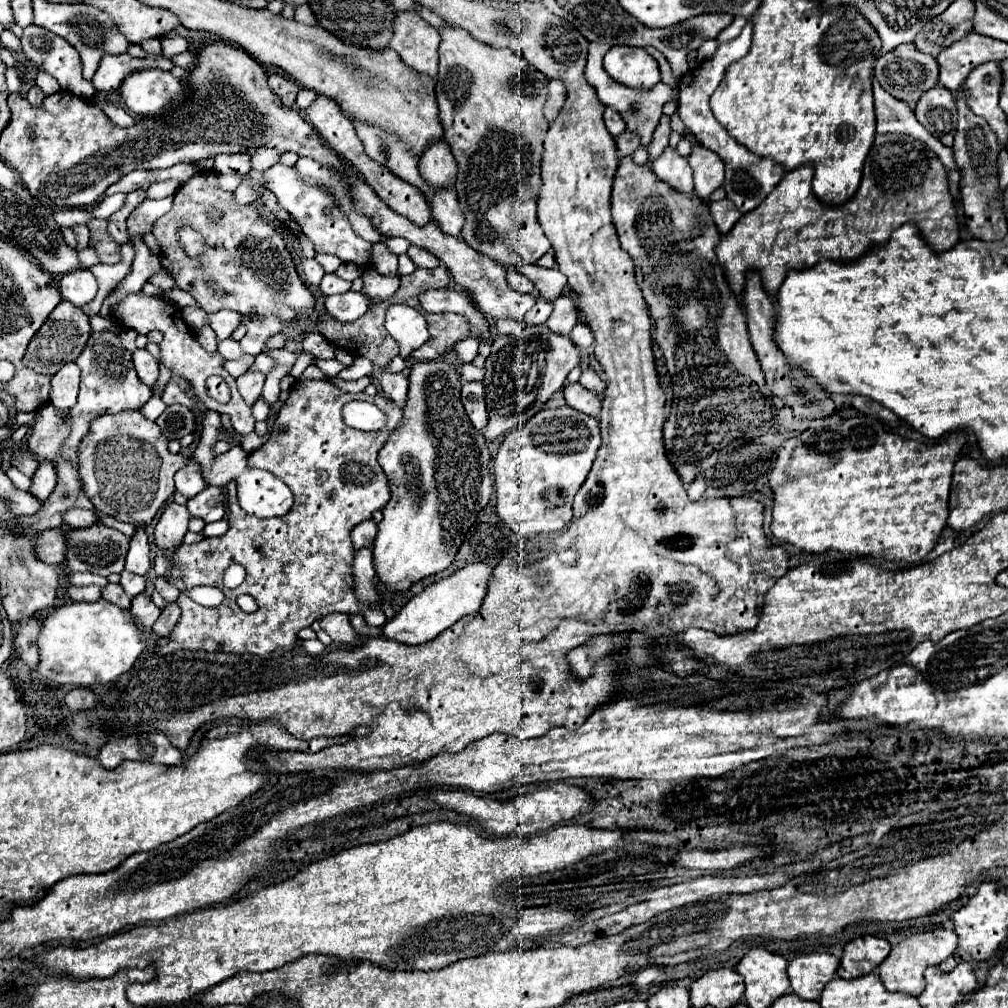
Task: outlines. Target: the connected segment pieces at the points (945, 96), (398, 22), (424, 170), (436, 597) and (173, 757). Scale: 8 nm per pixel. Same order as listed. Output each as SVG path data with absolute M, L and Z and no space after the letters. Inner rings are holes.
M935 85L925 91L915 107L917 121L943 145L951 147L957 131L957 107L955 97L943 85Z
M397 11L393 19L393 37L389 47L395 49L401 59L413 67L417 73L427 73L437 77L439 65L439 31L421 19L415 11Z
M433 141L419 159L419 173L433 189L453 187L457 181L457 163L445 141Z
M473 563L437 583L431 583L429 587L423 589L421 595L415 595L399 611L399 615L395 615L383 627L383 635L387 639L393 639L393 641L399 641L405 645L421 645L421 643L435 639L439 633L443 633L447 627L451 627L463 615L473 615L479 611L483 597L487 593L487 583L493 575L491 571L493 571L493 567L489 567L485 563Z
M163 733L129 735L129 737L111 739L99 751L99 761L105 769L115 769L125 759L163 763L163 765L181 765L183 753L175 749Z

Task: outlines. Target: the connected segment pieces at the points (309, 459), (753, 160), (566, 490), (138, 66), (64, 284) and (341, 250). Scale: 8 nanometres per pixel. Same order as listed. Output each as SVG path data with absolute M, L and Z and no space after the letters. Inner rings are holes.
M311 379L311 381L297 381L289 393L289 399L281 407L277 421L273 425L271 437L265 445L261 445L257 451L249 455L247 465L259 467L275 477L279 477L291 491L293 491L293 507L283 517L273 519L259 519L249 513L245 513L237 503L237 487L233 481L227 485L229 501L231 501L231 527L223 537L207 537L193 545L179 545L171 557L173 567L181 567L185 587L197 587L197 585L211 585L225 593L225 599L219 607L201 607L193 603L187 595L179 595L179 607L181 607L181 619L177 627L173 629L169 643L165 647L157 647L155 651L159 655L173 653L177 649L205 649L209 653L213 651L225 651L225 653L251 653L259 657L279 657L287 655L295 643L297 643L297 631L309 627L313 621L329 615L329 613L359 613L359 601L355 597L353 589L353 575L351 575L351 563L353 563L353 545L351 545L351 529L359 525L365 519L371 519L373 511L383 509L389 501L389 485L387 477L377 463L377 453L385 445L389 433L399 425L403 411L381 395L367 395L367 393L345 393L339 387L335 387L327 379ZM349 399L359 401L371 401L375 403L385 415L387 423L379 431L359 431L353 427L347 427L341 419L341 409ZM239 563L245 567L247 577L243 585L237 589L227 591L223 587L223 571L231 565ZM241 593L249 593L255 597L259 609L255 613L243 613L235 599Z
M751 23L745 25L745 29L741 31L739 37L731 39L731 41L725 41L725 43L717 43L717 51L711 59L703 61L695 71L695 81L691 85L683 85L681 83L681 89L679 89L679 117L681 121L685 123L685 127L697 137L697 141L707 147L709 151L715 151L721 161L725 163L725 191L727 191L727 199L731 199L735 203L735 207L741 211L741 213L749 213L751 209L759 207L765 197L775 189L775 185L781 181L781 177L785 175L785 169L775 163L773 159L763 159L759 155L755 155L753 151L749 151L745 145L737 143L727 131L725 127L713 117L711 113L711 107L709 107L709 97L713 95L715 87L721 83L723 75L725 75L725 69L741 59L751 47Z
M559 407L559 409L545 409L533 415L521 429L509 433L493 461L495 471L495 497L497 497L497 515L501 521L505 521L521 539L535 537L537 533L545 531L559 531L569 521L573 521L573 497L583 485L597 449L601 445L599 435L599 421L595 417L589 417L577 409L571 407Z
M119 53L119 55L105 55L99 61L99 69L95 71L91 83L95 87L95 91L103 91L103 93L111 93L117 91L125 79L127 73L131 71L141 71L145 67L151 69L165 69L171 71L173 63L165 57L159 59L139 59L139 57L131 57L129 53Z
M77 269L77 271L63 275L59 291L63 299L81 307L97 295L97 281L89 269Z
M281 163L267 169L263 173L263 181L265 181L265 187L275 193L281 207L291 213L291 217L299 223L301 231L313 241L317 253L337 255L343 263L355 263L355 265L369 263L369 253L373 243L353 233L347 217L339 211L333 197L327 197L329 193L325 193L323 189L317 189L317 185L301 185L301 181L297 181L297 173L293 173L293 167L285 167Z

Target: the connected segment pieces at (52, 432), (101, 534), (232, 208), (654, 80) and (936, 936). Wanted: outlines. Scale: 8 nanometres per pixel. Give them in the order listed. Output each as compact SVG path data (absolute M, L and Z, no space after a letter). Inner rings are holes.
M45 405L37 411L33 433L27 441L27 447L37 455L37 459L53 461L67 435L69 425L65 423L63 413L57 411L53 405Z
M95 523L87 529L67 529L67 549L65 549L65 565L71 571L89 571L97 575L111 575L121 573L125 563L125 553L129 549L129 539L111 527L105 527L101 523Z
M201 171L193 179L189 179L189 183L179 187L179 191L173 195L173 209L153 223L151 233L155 235L155 239L161 247L159 259L161 259L163 269L175 279L177 287L191 293L199 301L201 309L207 313L215 313L219 309L231 309L241 315L255 315L255 313L257 315L273 315L283 321L305 319L313 313L315 297L309 291L309 287L305 287L301 277L297 275L293 259L291 259L289 251L285 249L283 237L259 217L255 205L237 205L229 191L221 191L217 187L217 175L211 171ZM211 209L219 209L223 213L223 217L219 221L211 221L207 217L207 213ZM183 225L189 225L197 233L203 235L205 253L201 259L189 259L185 249L179 245L179 229Z
M615 45L605 55L605 71L627 87L651 89L661 81L657 61L641 47Z
M935 929L935 931L923 931L923 933L915 933L907 939L903 939L901 943L897 943L891 953L887 955L887 959L879 965L877 973L883 981L883 985L889 991L903 991L909 995L919 995L925 989L925 979L923 979L923 971L931 965L939 965L941 961L945 961L947 957L953 955L953 951L957 949L957 935L955 931L947 931L947 929Z

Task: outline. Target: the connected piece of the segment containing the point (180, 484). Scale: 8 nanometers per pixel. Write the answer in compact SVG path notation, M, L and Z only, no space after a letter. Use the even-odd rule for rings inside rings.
M189 457L189 459L191 459L191 463L189 463L187 467L183 467L183 469L175 475L177 491L183 493L185 497L193 497L193 495L197 495L197 493L205 487L205 483L203 483L203 479L201 479L201 473L199 473L193 457Z

